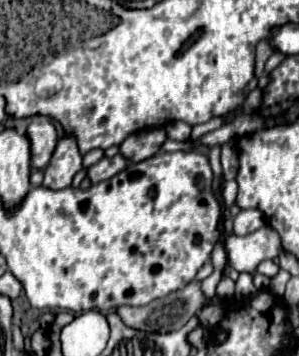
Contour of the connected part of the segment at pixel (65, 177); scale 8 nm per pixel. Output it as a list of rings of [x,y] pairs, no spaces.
[[[65,135],[59,141],[59,145],[57,145],[57,149],[55,149],[49,165],[43,171],[45,173],[43,187],[53,189],[53,191],[69,187],[71,181],[73,181],[73,177],[75,177],[75,173],[81,171],[81,167],[83,167],[81,159],[83,157],[81,157],[81,153],[77,149],[75,139],[69,137],[69,135]]]

